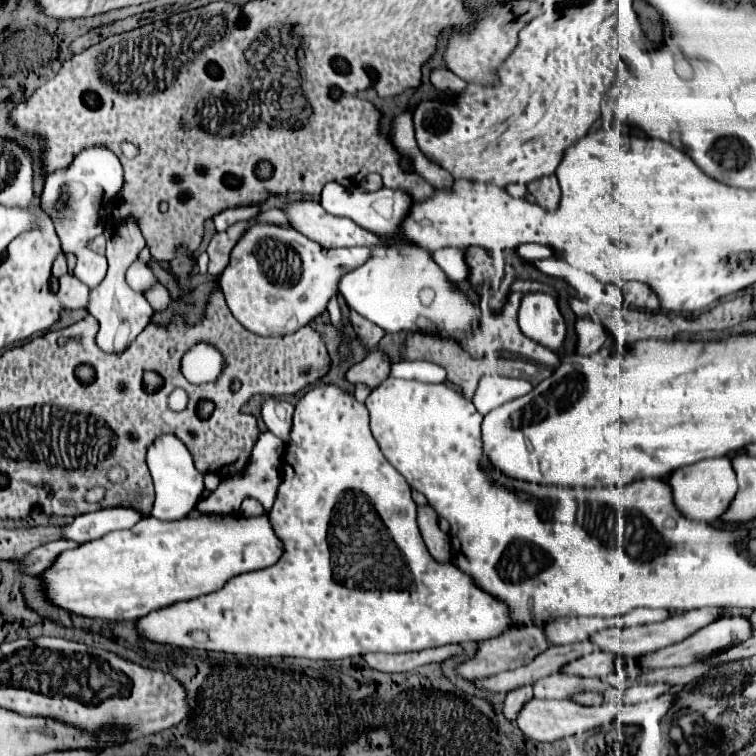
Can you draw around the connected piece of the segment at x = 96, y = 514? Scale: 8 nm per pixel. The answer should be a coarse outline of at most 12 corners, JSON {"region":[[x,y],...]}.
{"region":[[131,507],[99,509],[65,525],[65,539],[85,543],[131,529],[143,515]]}

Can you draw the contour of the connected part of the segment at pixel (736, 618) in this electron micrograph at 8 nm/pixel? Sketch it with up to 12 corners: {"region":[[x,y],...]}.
{"region":[[743,615],[723,617],[681,643],[643,657],[647,665],[691,665],[751,637]]}

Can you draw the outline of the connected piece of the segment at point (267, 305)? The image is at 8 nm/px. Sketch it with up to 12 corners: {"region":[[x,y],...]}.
{"region":[[253,225],[219,285],[257,335],[323,313],[369,249]]}

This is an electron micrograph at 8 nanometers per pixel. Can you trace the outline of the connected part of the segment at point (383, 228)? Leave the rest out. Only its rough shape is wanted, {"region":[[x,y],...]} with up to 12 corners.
{"region":[[327,183],[321,207],[377,235],[395,235],[411,207],[403,191]]}

